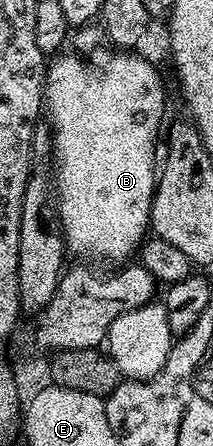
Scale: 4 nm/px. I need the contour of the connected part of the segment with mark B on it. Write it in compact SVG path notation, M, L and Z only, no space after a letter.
M121 50L106 62L105 68L96 68L88 64L88 59L80 55L65 56L61 54L48 65L45 73L45 86L43 89L43 104L47 109L47 120L51 125L51 157L57 167L57 180L55 176L55 199L57 201L57 218L61 221L61 230L65 234L65 247L70 253L77 256L86 256L89 260L106 260L106 265L121 266L132 261L138 255L139 249L147 239L151 228L149 215L153 205L153 192L157 189L159 175L159 152L157 156L157 135L161 132L161 123L166 119L167 112L157 112L157 100L167 100L167 92L149 92L149 96L137 96L133 88L167 88L166 81L161 77L161 72L149 60L144 60L133 50Z

